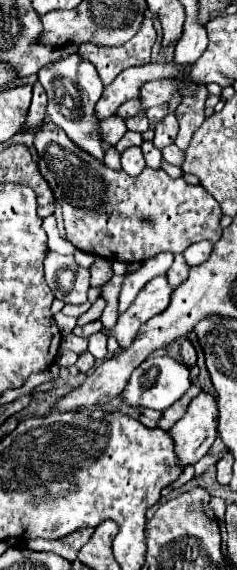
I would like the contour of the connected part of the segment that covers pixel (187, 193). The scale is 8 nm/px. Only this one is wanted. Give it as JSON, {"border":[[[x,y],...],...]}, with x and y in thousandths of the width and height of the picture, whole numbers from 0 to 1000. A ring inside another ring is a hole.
{"border":[[[190,211],[181,225],[148,235],[148,260],[165,267],[165,298],[198,323],[215,326],[232,351],[257,358],[266,368],[266,389],[283,421],[392,449],[451,453],[468,460],[612,460],[646,453],[671,442],[730,442],[764,446],[789,432],[882,421],[916,425],[932,418],[932,365],[916,361],[916,351],[890,340],[865,340],[848,326],[806,326],[772,312],[713,312],[688,298],[612,295],[586,309],[553,312],[519,298],[477,298],[392,274],[376,274],[359,263],[342,263],[266,228],[241,228],[224,214]]]}

